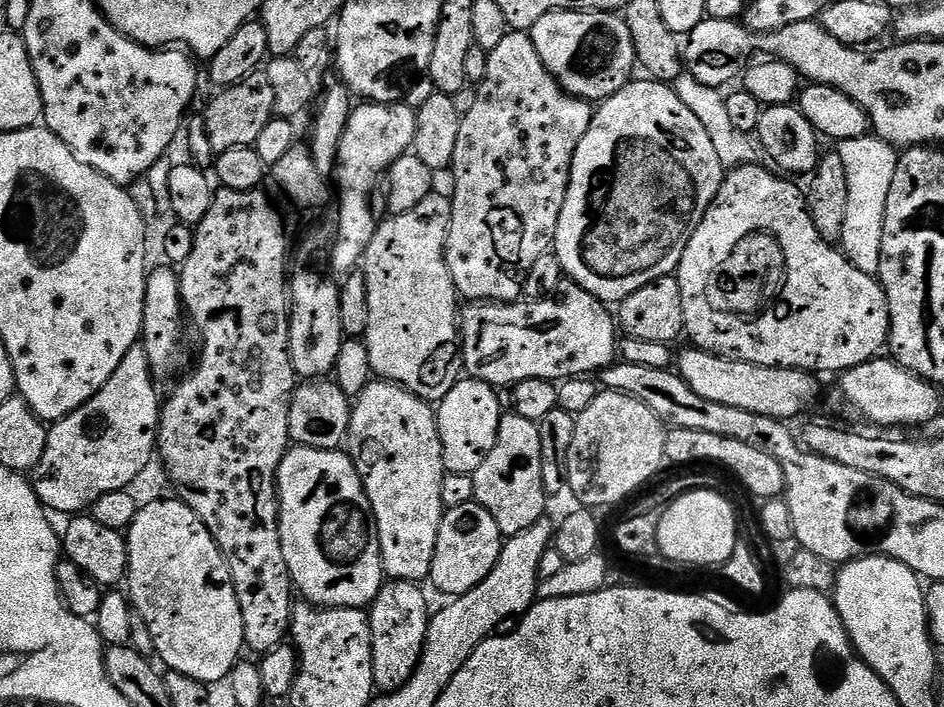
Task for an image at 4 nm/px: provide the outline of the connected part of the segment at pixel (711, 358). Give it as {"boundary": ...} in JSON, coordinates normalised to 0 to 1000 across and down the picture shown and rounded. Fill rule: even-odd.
{"boundary":[[[729,489],[721,504],[719,499],[718,530],[729,542],[731,552],[735,552],[735,557],[744,557],[744,563],[752,563],[752,569],[765,569],[765,574],[794,580],[794,586],[807,586],[832,597],[839,597],[842,588],[850,587],[869,560],[869,543],[864,539],[868,536],[859,526],[851,526],[847,521],[817,521],[785,509],[770,509],[736,489]]]}

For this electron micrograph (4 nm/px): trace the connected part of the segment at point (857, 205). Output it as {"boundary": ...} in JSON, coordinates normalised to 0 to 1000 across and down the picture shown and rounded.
{"boundary":[[[921,190],[913,198],[891,198],[888,214],[892,229],[896,229],[896,257],[900,263],[896,315],[892,320],[889,344],[905,378],[913,382],[913,388],[928,390],[932,383],[939,280],[943,280],[943,262],[947,257],[947,240],[951,240],[953,215],[927,190]]]}

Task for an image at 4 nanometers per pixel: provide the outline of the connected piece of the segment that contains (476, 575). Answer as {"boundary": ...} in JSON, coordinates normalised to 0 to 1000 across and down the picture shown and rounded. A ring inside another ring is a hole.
{"boundary":[[[503,710],[474,720],[464,750],[464,767],[460,772],[456,826],[471,837],[475,846],[502,835],[502,829],[506,829],[506,823],[514,820],[519,806],[523,806],[531,768],[528,738],[523,738],[519,721]]]}

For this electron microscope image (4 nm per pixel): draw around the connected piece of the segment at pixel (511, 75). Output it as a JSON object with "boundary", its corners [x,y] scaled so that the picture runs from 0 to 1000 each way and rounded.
{"boundary":[[[539,42],[536,54],[523,65],[523,71],[517,75],[515,88],[515,105],[507,115],[504,137],[500,149],[487,165],[487,182],[485,184],[485,207],[481,207],[481,223],[477,248],[483,253],[483,262],[477,270],[479,286],[479,307],[477,308],[477,325],[470,364],[472,376],[477,382],[477,393],[481,393],[481,405],[488,420],[493,419],[496,427],[524,427],[528,430],[540,430],[550,426],[555,419],[555,392],[558,390],[561,376],[574,365],[586,349],[589,338],[589,321],[591,320],[591,303],[595,303],[595,286],[600,286],[600,269],[606,245],[606,225],[612,212],[612,201],[621,190],[621,184],[627,171],[628,149],[621,141],[614,141],[611,136],[597,129],[596,117],[588,113],[578,99],[574,82],[570,82],[570,71],[566,71],[566,59],[563,50],[555,42]]]}

